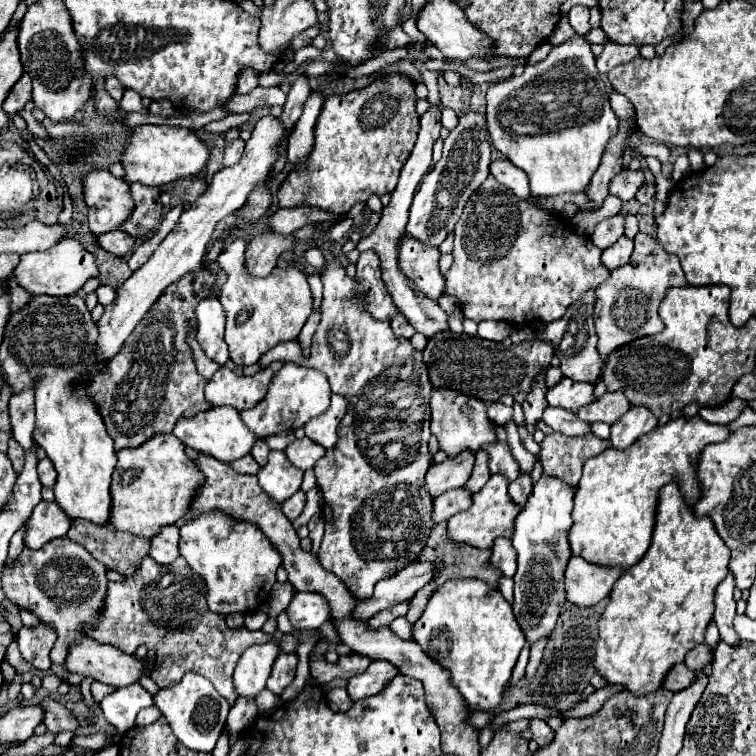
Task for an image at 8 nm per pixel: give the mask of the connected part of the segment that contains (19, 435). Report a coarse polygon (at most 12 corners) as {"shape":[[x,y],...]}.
{"shape":[[32,388],[12,394],[12,436],[32,450]]}

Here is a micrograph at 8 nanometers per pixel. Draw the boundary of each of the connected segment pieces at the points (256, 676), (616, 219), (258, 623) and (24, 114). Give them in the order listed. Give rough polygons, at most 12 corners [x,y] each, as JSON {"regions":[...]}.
{"regions":[[[276,642],[248,648],[234,670],[238,696],[256,698],[278,656]],[[624,216],[602,220],[590,240],[600,250],[624,234]],[[262,610],[248,612],[244,626],[260,630],[268,616]],[[30,111],[19,114],[26,121],[28,130],[42,140],[50,140],[43,125]]]}

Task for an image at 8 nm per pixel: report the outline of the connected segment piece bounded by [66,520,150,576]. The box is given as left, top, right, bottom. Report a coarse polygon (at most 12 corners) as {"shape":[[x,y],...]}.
{"shape":[[74,520],[66,536],[108,570],[130,576],[146,538]]}

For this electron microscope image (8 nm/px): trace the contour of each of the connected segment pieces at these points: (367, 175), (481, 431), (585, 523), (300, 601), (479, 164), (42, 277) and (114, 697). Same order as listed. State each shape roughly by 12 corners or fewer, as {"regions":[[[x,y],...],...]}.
{"regions":[[[402,74],[326,98],[280,206],[392,192],[420,128]],[[432,390],[430,430],[448,458],[494,444],[486,404]],[[676,418],[586,460],[572,556],[632,568],[658,490],[700,498],[698,454],[724,426]],[[296,592],[288,604],[292,626],[318,630],[330,622],[328,600]],[[486,112],[460,114],[406,232],[440,246],[490,176]],[[74,238],[20,256],[12,278],[30,294],[74,294],[98,274]],[[140,684],[114,690],[100,702],[104,718],[120,734],[136,714],[152,706]]]}

